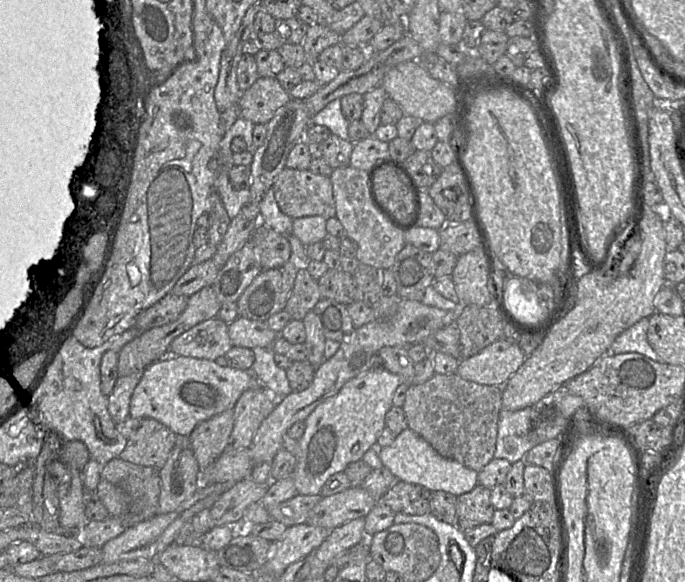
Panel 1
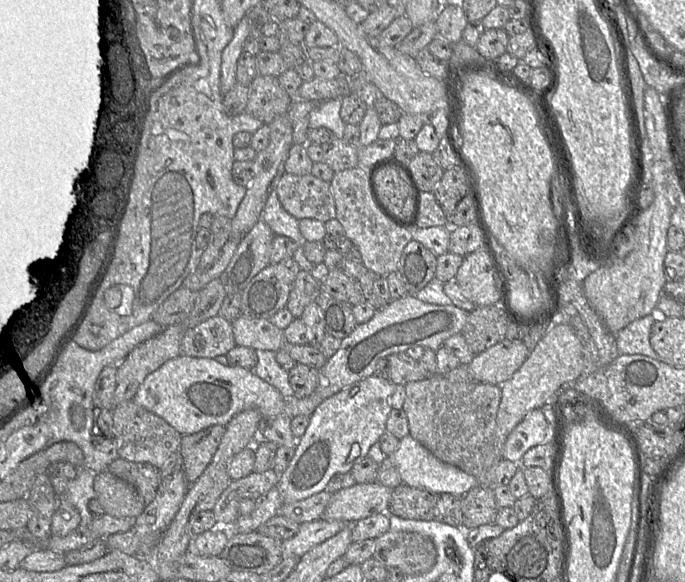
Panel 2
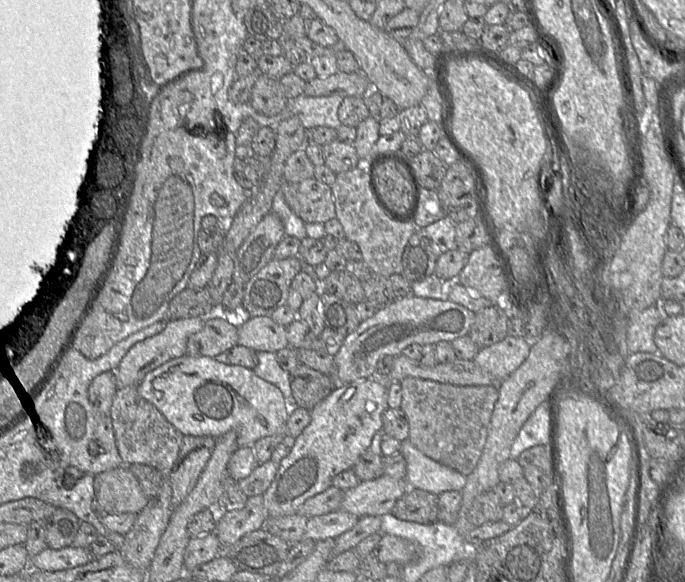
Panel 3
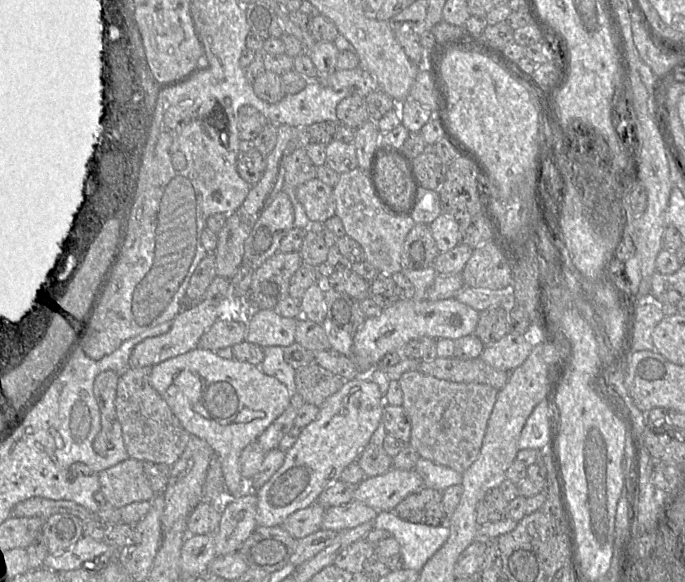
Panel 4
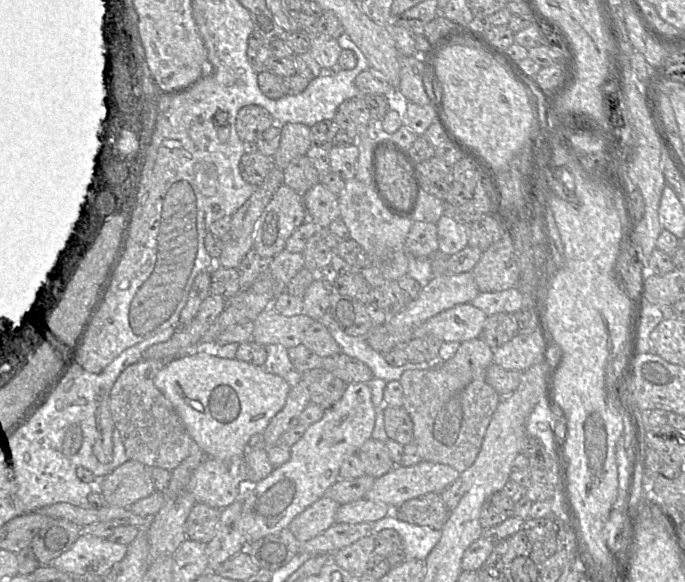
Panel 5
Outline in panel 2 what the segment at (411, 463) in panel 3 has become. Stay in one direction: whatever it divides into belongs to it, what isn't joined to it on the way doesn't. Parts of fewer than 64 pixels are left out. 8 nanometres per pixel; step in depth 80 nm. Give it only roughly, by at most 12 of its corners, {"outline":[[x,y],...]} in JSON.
{"outline":[[409,434],[387,457],[402,483],[463,496],[477,477],[440,461]]}

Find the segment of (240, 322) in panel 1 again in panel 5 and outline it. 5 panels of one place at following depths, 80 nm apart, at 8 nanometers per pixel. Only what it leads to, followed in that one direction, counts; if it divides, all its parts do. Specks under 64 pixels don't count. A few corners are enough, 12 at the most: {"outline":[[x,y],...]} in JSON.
{"outline":[[270,306],[253,322],[252,341],[302,344],[314,320],[285,316]]}

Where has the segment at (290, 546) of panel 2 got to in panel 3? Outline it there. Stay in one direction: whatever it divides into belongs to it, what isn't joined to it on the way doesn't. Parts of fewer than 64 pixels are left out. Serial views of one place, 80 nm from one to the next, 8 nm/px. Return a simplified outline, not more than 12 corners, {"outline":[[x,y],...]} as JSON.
{"outline":[[341,508],[309,518],[302,539],[335,539],[359,517]]}

